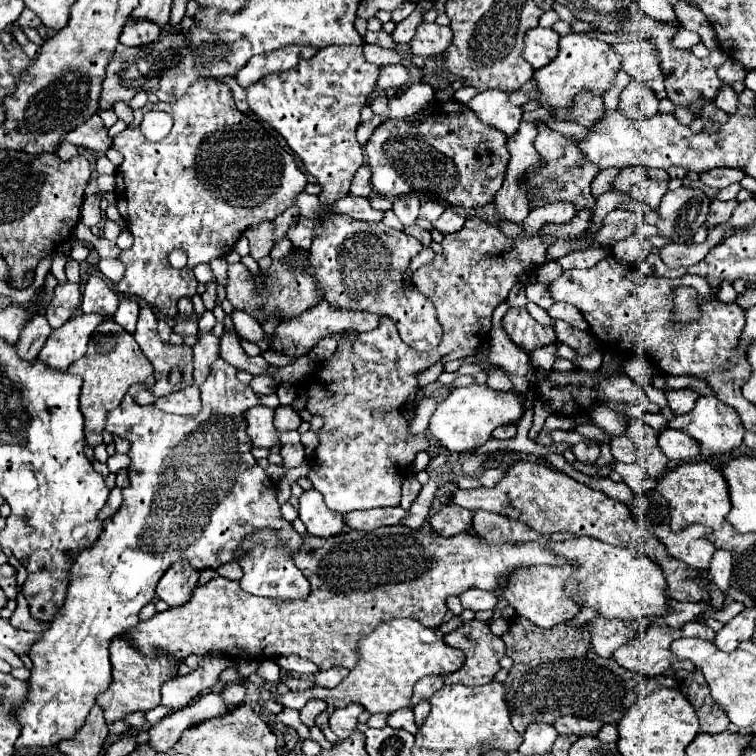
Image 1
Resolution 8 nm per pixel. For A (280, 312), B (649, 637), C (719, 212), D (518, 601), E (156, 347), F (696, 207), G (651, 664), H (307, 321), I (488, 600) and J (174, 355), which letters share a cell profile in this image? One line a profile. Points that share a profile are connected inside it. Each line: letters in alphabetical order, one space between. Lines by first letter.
A
B G
C
D
E J
F
H
I

